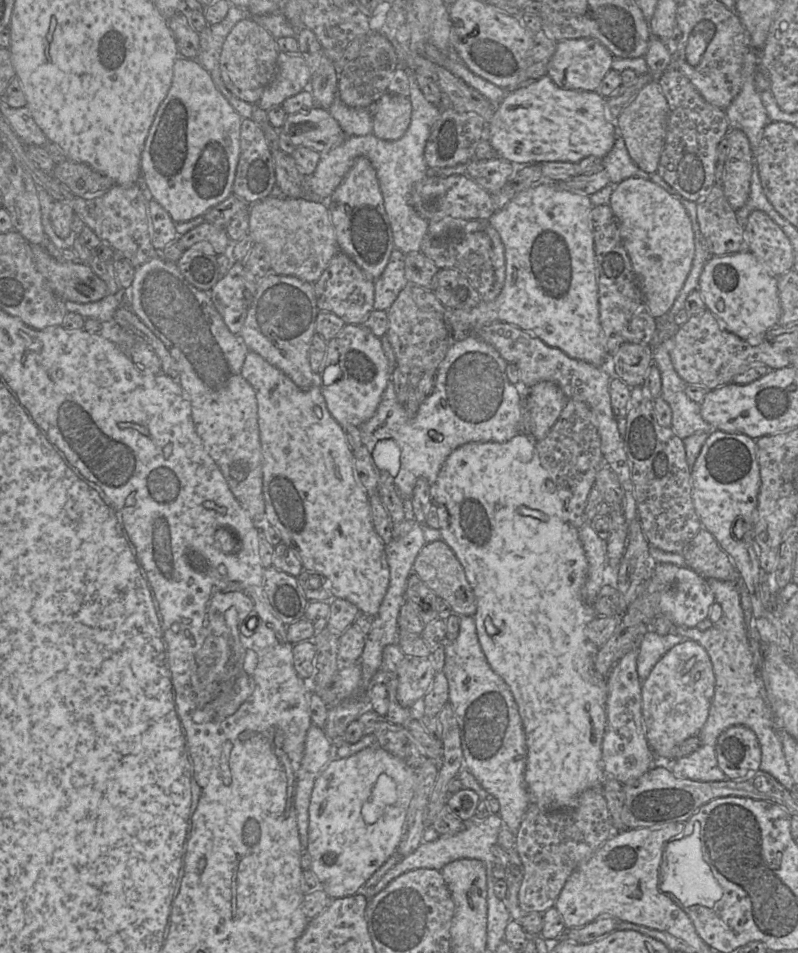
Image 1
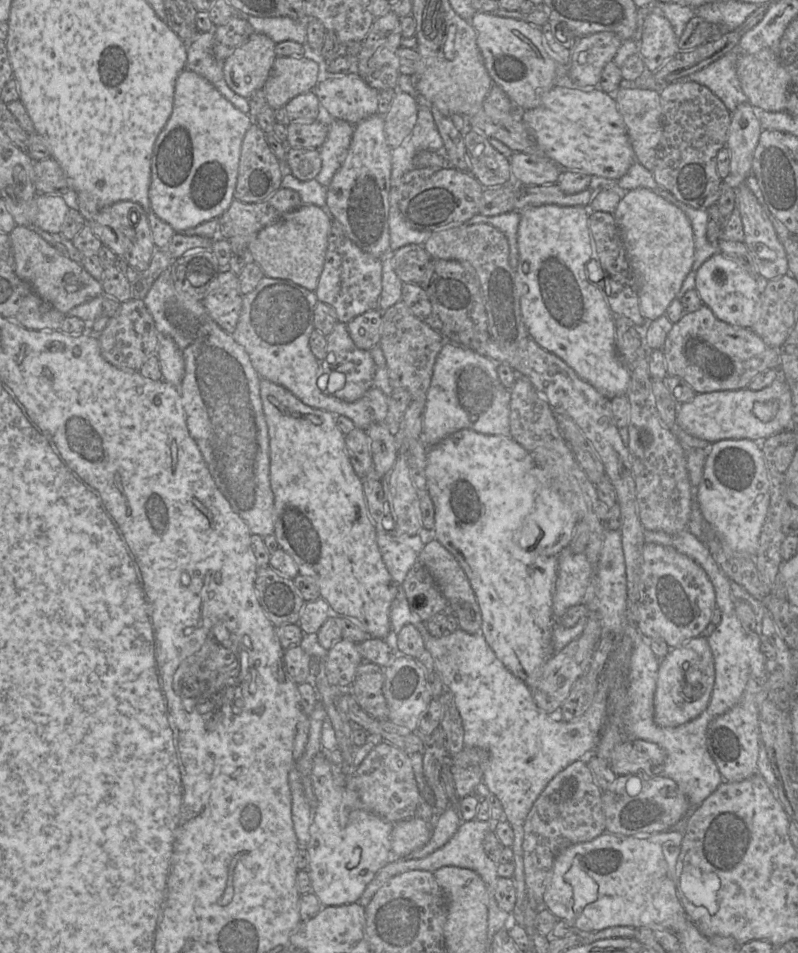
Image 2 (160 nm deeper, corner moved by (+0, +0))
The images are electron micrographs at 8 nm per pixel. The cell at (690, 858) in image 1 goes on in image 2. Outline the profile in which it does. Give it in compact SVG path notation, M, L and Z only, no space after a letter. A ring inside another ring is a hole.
M697 869L689 870L688 883L679 882L678 898L682 903L683 897L687 897L695 906L702 906L713 915L719 910L717 902L719 889L720 883L716 875Z

